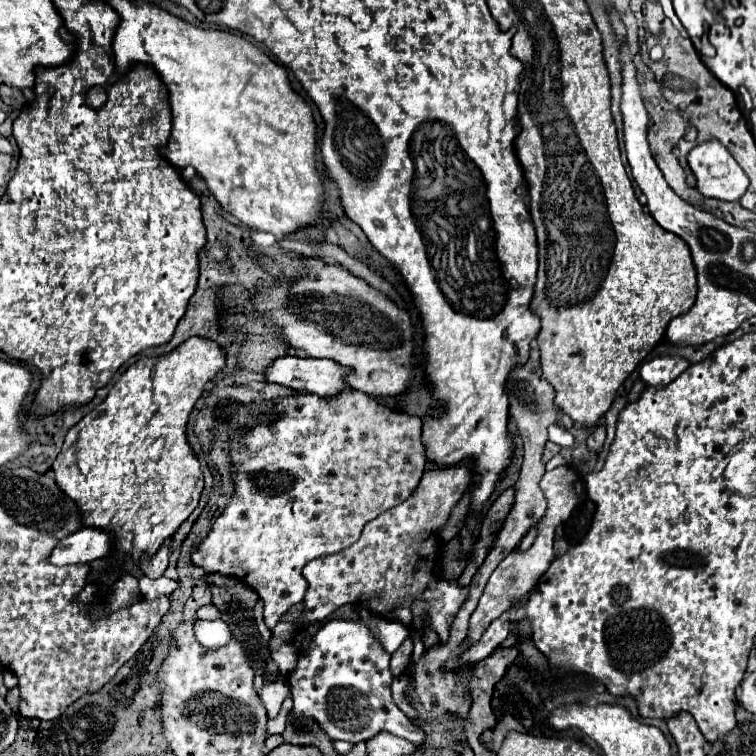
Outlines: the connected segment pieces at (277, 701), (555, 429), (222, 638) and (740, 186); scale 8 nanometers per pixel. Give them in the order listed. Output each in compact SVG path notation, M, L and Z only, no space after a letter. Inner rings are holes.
M278 680L278 682L268 682L260 688L260 698L268 710L268 718L276 718L284 698L290 694L290 686L286 684L286 680Z
M552 426L550 432L548 432L548 440L550 442L556 442L560 446L572 446L574 436L566 428L562 428L562 426Z
M196 620L196 638L208 650L220 648L230 638L230 628L224 620Z
M718 140L694 146L688 154L688 166L696 176L696 188L702 196L736 202L748 190L746 172Z

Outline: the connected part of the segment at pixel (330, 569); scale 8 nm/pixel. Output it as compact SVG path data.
M466 466L430 468L424 472L416 492L402 504L370 520L358 542L354 542L348 550L308 562L302 570L302 576L308 580L304 622L324 620L344 604L358 604L370 608L372 614L384 620L396 620L404 626L412 624L412 630L422 630L422 618L428 614L432 630L436 630L440 640L446 642L452 618L464 604L468 588L460 588L456 582L438 580L436 544L442 526L448 522L452 508L462 498L470 482L472 474Z

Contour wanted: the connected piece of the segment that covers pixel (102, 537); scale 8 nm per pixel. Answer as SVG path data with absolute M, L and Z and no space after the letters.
M78 528L74 534L60 540L52 554L50 564L66 566L66 564L88 564L92 560L104 558L110 554L112 544L110 536L98 528Z

